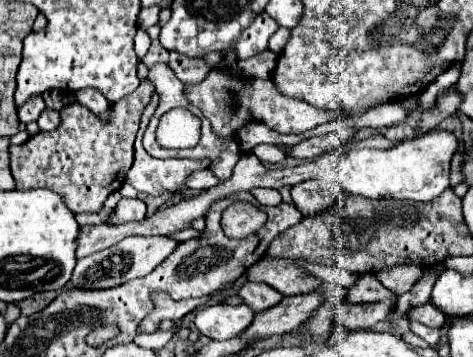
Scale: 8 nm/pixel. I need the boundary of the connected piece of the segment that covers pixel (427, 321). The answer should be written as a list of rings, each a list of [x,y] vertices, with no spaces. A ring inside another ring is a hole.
[[[431,302],[409,310],[409,316],[405,316],[405,318],[417,318],[421,324],[431,326],[431,328],[441,328],[441,326],[445,324],[445,312],[441,312],[441,310],[439,310],[435,304],[431,304]]]

